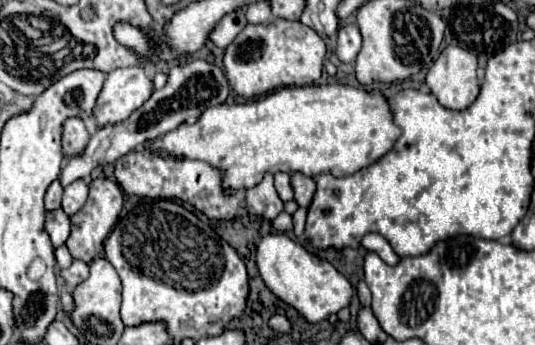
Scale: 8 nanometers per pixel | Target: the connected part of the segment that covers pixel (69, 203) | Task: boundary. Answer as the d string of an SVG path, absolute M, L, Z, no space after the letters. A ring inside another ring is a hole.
M81 179L65 187L65 191L63 191L63 211L69 217L75 215L75 211L79 211L83 207L83 203L87 201L87 191L89 191L89 187Z

